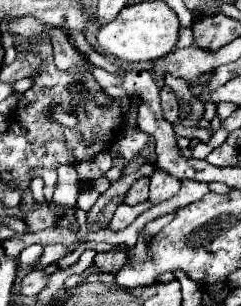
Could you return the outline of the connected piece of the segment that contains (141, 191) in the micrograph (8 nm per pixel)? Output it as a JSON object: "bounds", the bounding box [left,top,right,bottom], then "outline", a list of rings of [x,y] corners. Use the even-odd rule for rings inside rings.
{"bounds":[123,177,149,205],"outline":[[[141,177],[141,179],[137,179],[131,185],[131,189],[127,191],[127,197],[125,197],[123,203],[125,205],[137,205],[137,203],[141,203],[141,201],[147,199],[147,193],[149,193],[149,179]]]}

